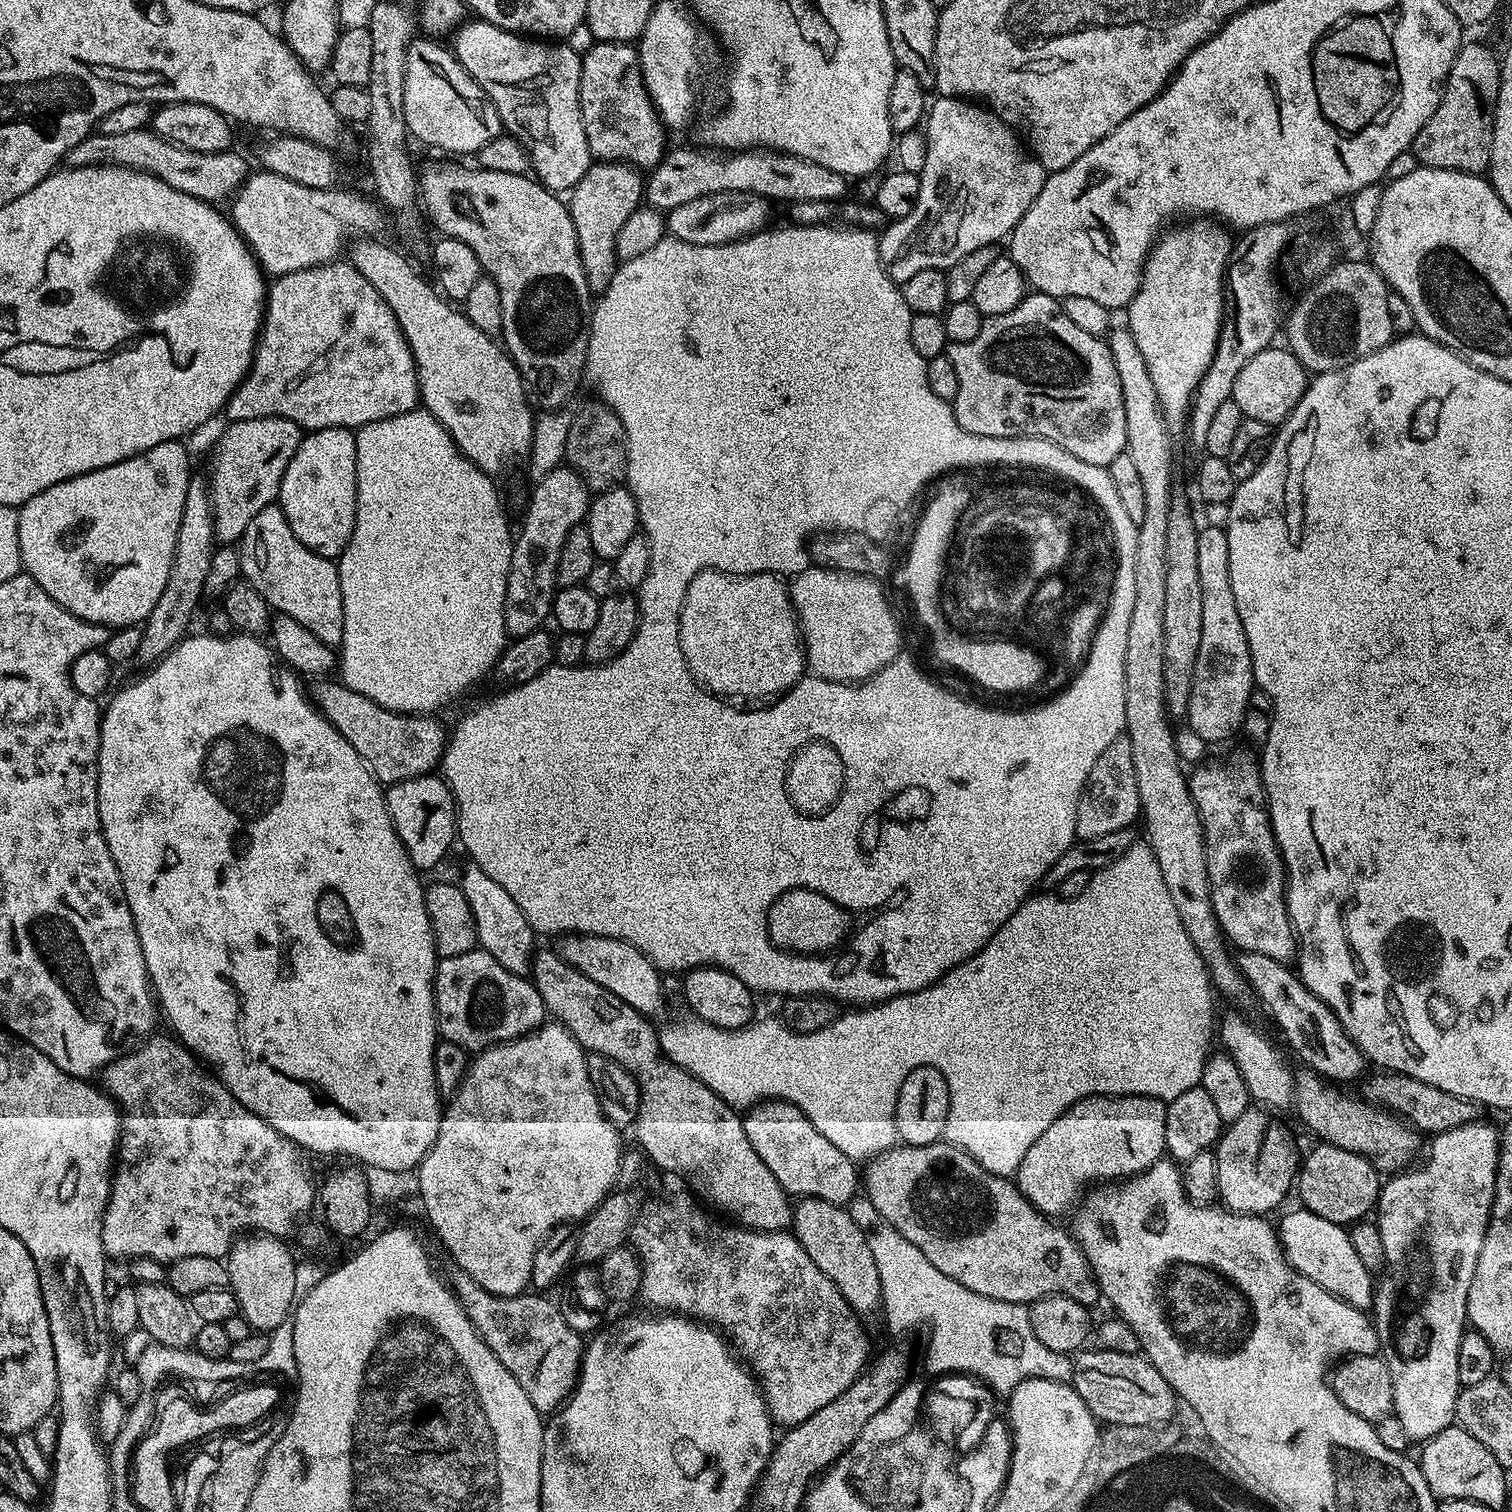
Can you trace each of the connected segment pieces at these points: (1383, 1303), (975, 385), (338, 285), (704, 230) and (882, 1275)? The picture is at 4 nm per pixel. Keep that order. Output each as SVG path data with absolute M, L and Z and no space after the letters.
M1477 1122L1458 1126L1454 1130L1435 1133L1431 1137L1432 1145L1428 1148L1428 1157L1424 1164L1417 1163L1407 1170L1401 1170L1391 1178L1383 1181L1380 1189L1380 1199L1374 1209L1374 1223L1380 1231L1382 1238L1382 1250L1384 1251L1384 1266L1374 1284L1372 1293L1372 1306L1370 1319L1376 1326L1376 1333L1380 1339L1380 1352L1384 1361L1388 1363L1388 1369L1392 1375L1392 1412L1402 1422L1402 1430L1406 1430L1409 1441L1423 1442L1431 1436L1437 1436L1442 1430L1453 1427L1456 1419L1456 1399L1462 1391L1462 1385L1458 1378L1458 1342L1462 1342L1466 1331L1468 1318L1468 1291L1470 1282L1474 1278L1474 1270L1478 1262L1478 1254L1482 1250L1482 1242L1486 1238L1488 1219L1492 1213L1492 1203L1496 1197L1496 1171L1500 1165L1500 1132L1492 1124Z
M1033 291L1025 295L1024 300L1014 310L1006 314L989 316L982 322L982 330L978 330L978 338L971 342L949 344L946 355L950 362L954 362L954 370L958 374L958 394L954 401L956 421L962 430L975 436L989 436L990 438L1014 438L1015 436L1037 436L1043 440L1054 442L1062 446L1074 458L1082 458L1082 462L1090 462L1090 466L1107 468L1118 454L1126 451L1128 439L1126 438L1126 410L1122 402L1122 386L1118 382L1118 370L1114 366L1114 358L1110 354L1107 343L1094 334L1086 334L1070 318L1066 318L1063 303L1057 297L1047 296L1041 292Z
M333 262L291 272L271 281L252 367L229 398L226 416L229 421L281 416L304 430L355 430L363 424L406 414L420 403L416 363L398 318L394 318L382 294L358 274L356 267L347 262Z
M719 192L682 202L666 212L666 232L671 239L690 242L694 246L718 246L745 240L769 227L773 205L765 196L753 192Z
M867 1195L853 1196L846 1207L848 1213L854 1218L854 1226L858 1226L858 1230L862 1230L862 1234L866 1238L866 1246L870 1246L870 1254L874 1254L874 1263L878 1266L878 1278L880 1279L882 1313L884 1312L884 1320L888 1323L889 1330L896 1336L902 1335L903 1332L912 1332L915 1328L925 1328L928 1331L928 1345L924 1348L924 1368L926 1371L936 1372L935 1374L967 1374L970 1377L979 1378L996 1394L999 1392L1011 1394L1023 1380L1033 1380L1034 1378L1071 1381L1073 1357L1050 1350L1050 1346L1042 1346L1042 1342L1038 1342L1038 1334L1034 1334L1034 1326L1030 1322L1030 1311L1025 1305L1002 1302L994 1298L986 1298L982 1294L974 1294L974 1290L966 1290L966 1286L954 1282L954 1278L946 1278L946 1274L942 1274L942 1270L938 1270L938 1266L934 1266L934 1262L930 1262L930 1258L926 1258L926 1254L922 1254L922 1250L918 1250L918 1246L914 1246L914 1242L910 1242L910 1238L902 1238L902 1234L898 1234L898 1230L894 1230L894 1226L890 1226L890 1222L886 1222L886 1218L882 1218L882 1214L878 1214L878 1210L874 1210L874 1202L870 1202Z

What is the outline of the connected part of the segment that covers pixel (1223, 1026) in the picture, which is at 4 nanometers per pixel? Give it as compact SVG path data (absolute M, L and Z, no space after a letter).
M1240 1012L1226 1013L1218 1020L1218 1040L1224 1043L1221 1044L1223 1051L1234 1058L1248 1087L1248 1095L1257 1105L1268 1110L1293 1107L1296 1094L1293 1069L1288 1069L1288 1064L1284 1061L1283 1054L1276 1049L1275 1042L1254 1021L1247 1020Z

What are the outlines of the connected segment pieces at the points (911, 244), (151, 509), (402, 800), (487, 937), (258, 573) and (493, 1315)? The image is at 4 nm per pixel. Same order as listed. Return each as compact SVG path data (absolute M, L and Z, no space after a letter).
M954 96L933 99L926 120L926 135L926 166L918 174L920 189L914 210L900 220L891 221L879 237L882 266L888 277L899 285L922 270L947 270L962 262L966 254L974 254L974 250L980 250L982 246L995 245L996 240L1003 241L1011 236L1022 214L1030 210L1030 202L1038 198L1038 190L1042 190L1046 179L1043 166L1025 147L1021 137L995 112L971 99Z
M180 440L162 442L158 446L154 446L134 458L118 462L114 466L106 466L81 476L75 476L66 482L58 482L46 490L42 490L42 494L30 498L22 505L19 509L20 521L18 522L20 563L23 571L32 576L34 582L38 582L38 586L42 586L42 590L46 590L46 594L50 594L50 598L54 598L54 602L58 602L58 606L70 610L70 614L74 614L86 622L103 624L109 630L140 626L147 620L150 610L154 610L156 596L162 594L162 590L166 586L168 571L174 562L174 550L178 542L178 526L182 526L182 510L186 506L188 483L192 481L194 475L192 464L188 461L188 452L182 445Z
M436 774L415 776L409 780L403 780L391 785L387 789L386 799L388 802L388 813L394 822L394 830L398 834L398 838L402 838L402 842L408 851L408 857L412 860L414 867L418 870L434 867L447 854L452 840L454 844L458 836L456 830L456 800L452 797L451 788L448 787L443 778Z
M471 862L465 865L464 873L458 877L458 883L462 894L466 894L466 902L470 902L470 914L474 914L479 947L498 958L498 962L502 962L502 966L506 966L510 974L528 976L532 971L534 933L530 922L526 922L526 914L518 910L518 902L514 902L514 898L510 898L510 894L506 894L506 890L502 890L502 886L498 886L498 882L494 882L494 878L486 874L486 870Z
M279 503L266 506L246 526L238 541L240 575L258 590L258 594L277 613L302 622L322 642L333 646L342 645L344 611L342 610L342 586L340 569L329 557L314 554L290 530L286 514Z
M453 1267L451 1271L450 1287L460 1305L466 1310L466 1314L476 1328L476 1333L484 1339L486 1346L490 1346L498 1362L502 1362L502 1366L506 1366L506 1370L514 1375L519 1386L529 1395L530 1402L534 1403L535 1409L541 1414L556 1411L572 1395L576 1387L580 1374L580 1362L584 1359L586 1347L581 1333L575 1332L566 1322L566 1318L562 1318L559 1303L555 1299L547 1300L544 1297L547 1295L544 1294L495 1296L482 1290L482 1286L478 1286L478 1282L474 1282L474 1278L470 1278L470 1274L466 1274L460 1268Z

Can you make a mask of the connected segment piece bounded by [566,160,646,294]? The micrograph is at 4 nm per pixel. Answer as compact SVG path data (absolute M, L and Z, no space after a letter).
M614 160L589 163L588 169L580 173L580 181L571 189L566 203L568 213L576 227L576 238L584 273L590 290L602 293L610 286L618 267L616 259L616 239L618 230L626 223L626 218L641 207L646 196L646 180L641 169L631 164L618 164Z

